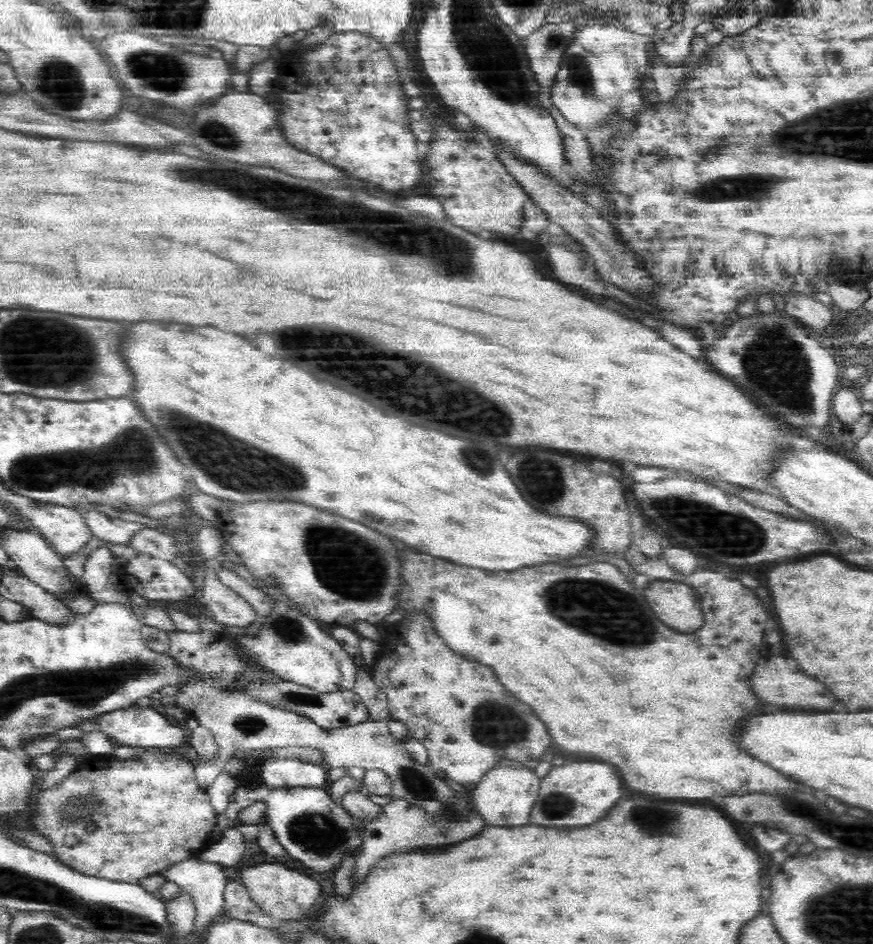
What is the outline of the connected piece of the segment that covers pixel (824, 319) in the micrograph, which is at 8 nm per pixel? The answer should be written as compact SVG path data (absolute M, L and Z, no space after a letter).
M804 295L794 296L785 301L783 314L800 323L802 327L810 328L812 334L826 334L828 330L832 330L828 328L830 324L834 326L834 316L830 307L813 298L804 298Z

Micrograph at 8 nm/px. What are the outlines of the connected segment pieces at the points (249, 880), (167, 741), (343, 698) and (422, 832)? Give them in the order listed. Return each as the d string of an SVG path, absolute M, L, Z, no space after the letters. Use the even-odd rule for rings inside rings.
M264 861L246 867L240 874L240 882L246 887L252 901L262 908L274 922L304 916L322 895L317 881L281 863Z
M135 705L123 711L111 712L104 715L97 722L104 734L107 734L118 745L127 745L155 750L159 748L178 748L188 743L188 737L184 732L184 726L176 727L166 720L166 716L158 714L158 711L150 708L138 709Z
M280 681L272 683L271 687L256 687L255 695L267 696L268 700L277 706L279 705L280 708L291 709L292 712L308 717L322 731L330 732L372 720L368 707L362 702L362 697L358 696L352 689L322 693L292 681Z
M393 798L384 806L382 814L374 822L364 826L364 844L355 858L356 872L354 877L355 879L362 877L364 873L368 872L368 868L372 868L372 864L376 864L376 861L380 860L382 856L386 856L388 852L392 852L392 850L452 844L456 840L464 840L468 836L474 836L485 825L485 822L476 812L467 821L454 821L454 819L448 819L448 817L430 819L428 815L424 815L422 809L406 801Z

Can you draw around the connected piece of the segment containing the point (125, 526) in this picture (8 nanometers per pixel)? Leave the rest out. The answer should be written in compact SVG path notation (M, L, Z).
M96 511L82 513L82 516L84 525L92 533L92 536L94 535L100 540L114 544L128 542L130 536L141 529L139 524L118 518L110 518L110 516L105 516Z

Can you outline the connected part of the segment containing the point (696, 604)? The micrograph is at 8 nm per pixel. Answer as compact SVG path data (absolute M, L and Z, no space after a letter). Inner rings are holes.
M658 579L644 596L652 612L676 631L694 632L704 624L700 593L689 584Z

